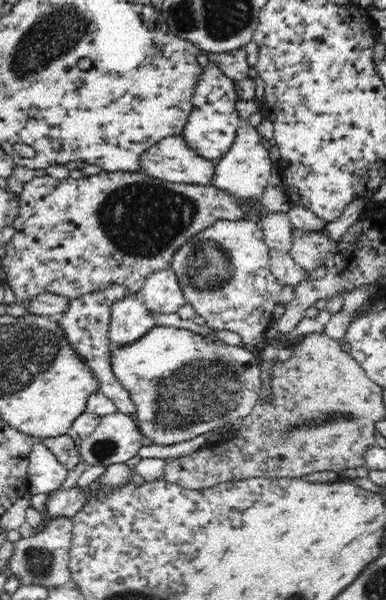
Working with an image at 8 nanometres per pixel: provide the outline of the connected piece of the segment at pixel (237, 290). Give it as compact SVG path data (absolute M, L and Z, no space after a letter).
M250 219L216 220L214 224L190 236L172 256L169 268L176 273L186 303L194 307L197 314L205 318L209 334L219 330L230 330L242 337L245 345L264 342L264 333L273 326L280 311L280 291L283 285L275 278L270 268L269 248L263 230Z

